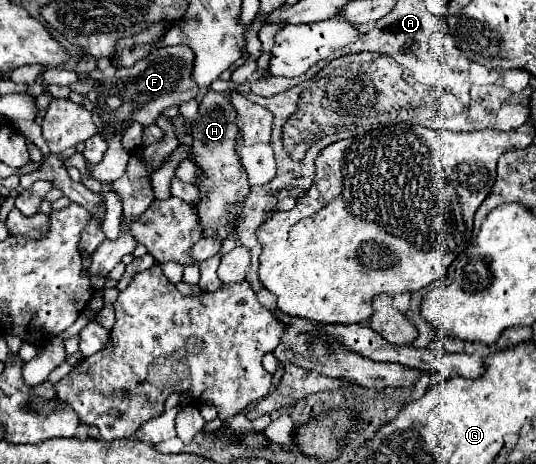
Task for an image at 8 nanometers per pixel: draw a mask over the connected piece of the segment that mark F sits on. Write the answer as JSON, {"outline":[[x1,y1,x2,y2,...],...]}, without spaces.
{"outline":[[184,45,174,47,158,47,148,57,140,59,128,69,116,69,114,77,100,83,88,93,88,101,92,103,92,119,102,129,100,133,108,137,108,151,98,165,88,165,92,177,102,183,112,183,116,177,122,177,130,153,122,149,120,139,126,127,132,121,142,125,154,123,162,111,170,105,180,105,198,95,198,85,192,81,192,51]]}

